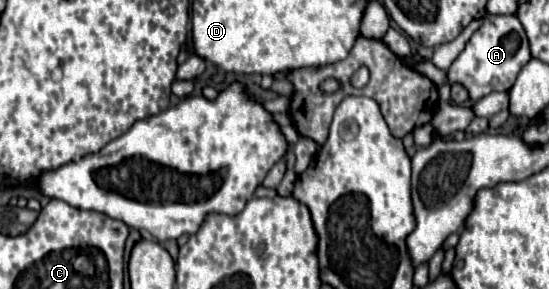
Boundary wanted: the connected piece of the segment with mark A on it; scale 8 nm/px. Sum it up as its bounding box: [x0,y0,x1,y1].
[448,16,530,102]

